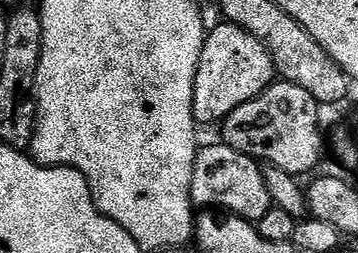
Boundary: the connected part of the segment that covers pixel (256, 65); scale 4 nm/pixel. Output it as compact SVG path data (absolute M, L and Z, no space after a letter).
M219 23L219 27L209 28L196 73L194 117L202 125L225 120L240 105L267 91L276 79L270 50L259 39L235 23Z

